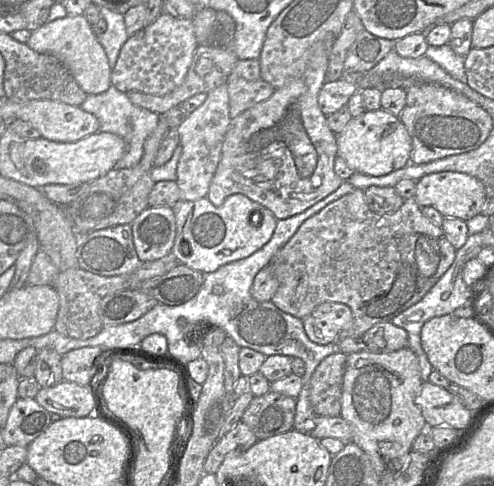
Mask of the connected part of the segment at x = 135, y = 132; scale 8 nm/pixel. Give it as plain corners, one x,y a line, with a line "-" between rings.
111,86
103,93
88,94
81,108
94,114
99,120
99,131
110,132
121,137
127,144
123,157
115,164
115,169
132,168
136,166
143,156
145,140
158,126
161,115
148,109
135,105
128,95

